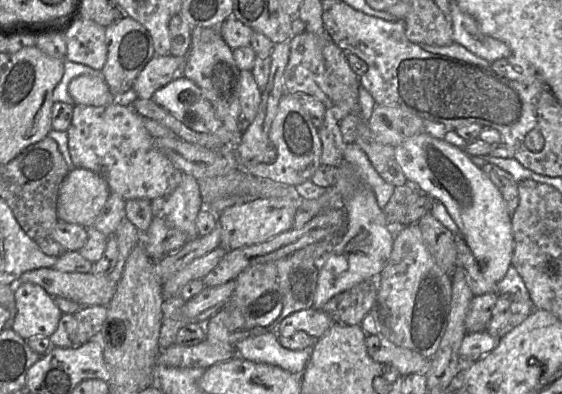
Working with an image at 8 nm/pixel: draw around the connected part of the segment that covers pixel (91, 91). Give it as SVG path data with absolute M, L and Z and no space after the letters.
M81 75L70 81L68 92L74 105L103 106L113 102L114 96L110 92L103 77Z

